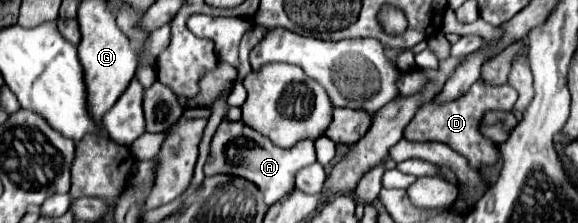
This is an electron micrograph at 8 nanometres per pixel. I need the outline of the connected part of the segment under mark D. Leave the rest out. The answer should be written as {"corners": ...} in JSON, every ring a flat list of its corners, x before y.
{"corners":[[475,83,463,97,453,99,451,103,435,103,435,99,429,99,419,107,419,111,413,115,413,119,407,123,403,137,409,141,439,141,449,145,453,151,461,153,473,169,489,167,499,161,499,147,481,135,479,125,487,111,511,111,517,101,517,91,509,85,493,87,487,83]]}

